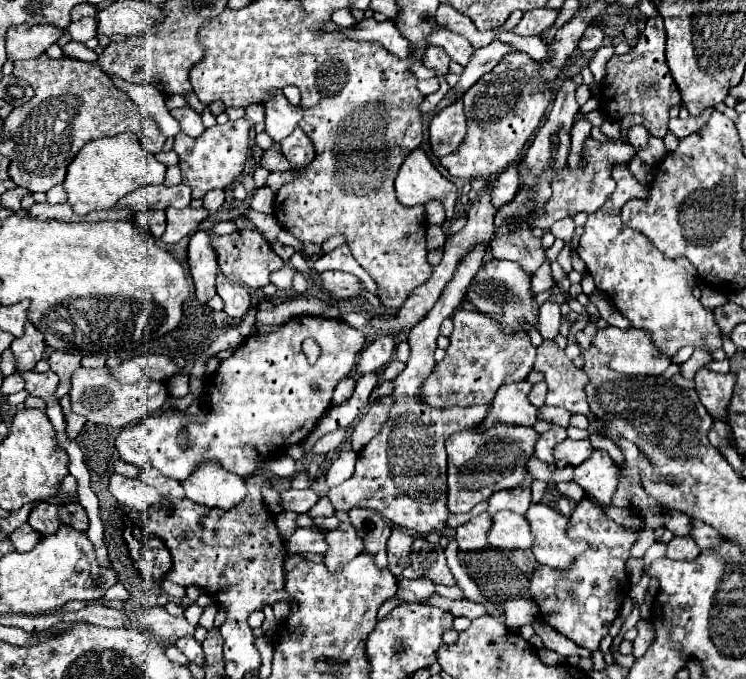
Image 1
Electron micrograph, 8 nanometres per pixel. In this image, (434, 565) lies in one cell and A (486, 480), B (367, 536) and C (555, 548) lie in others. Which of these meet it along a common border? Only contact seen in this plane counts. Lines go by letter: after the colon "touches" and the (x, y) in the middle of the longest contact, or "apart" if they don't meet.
A: apart
B: apart
C: apart

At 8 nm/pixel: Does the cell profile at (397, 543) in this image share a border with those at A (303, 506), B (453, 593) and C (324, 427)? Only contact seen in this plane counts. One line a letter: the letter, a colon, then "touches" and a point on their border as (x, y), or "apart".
A: apart
B: apart
C: apart

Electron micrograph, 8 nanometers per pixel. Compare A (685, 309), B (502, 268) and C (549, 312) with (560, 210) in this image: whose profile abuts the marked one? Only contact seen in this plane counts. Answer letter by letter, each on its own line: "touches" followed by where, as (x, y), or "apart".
A: touches (613, 190)
B: apart
C: apart

